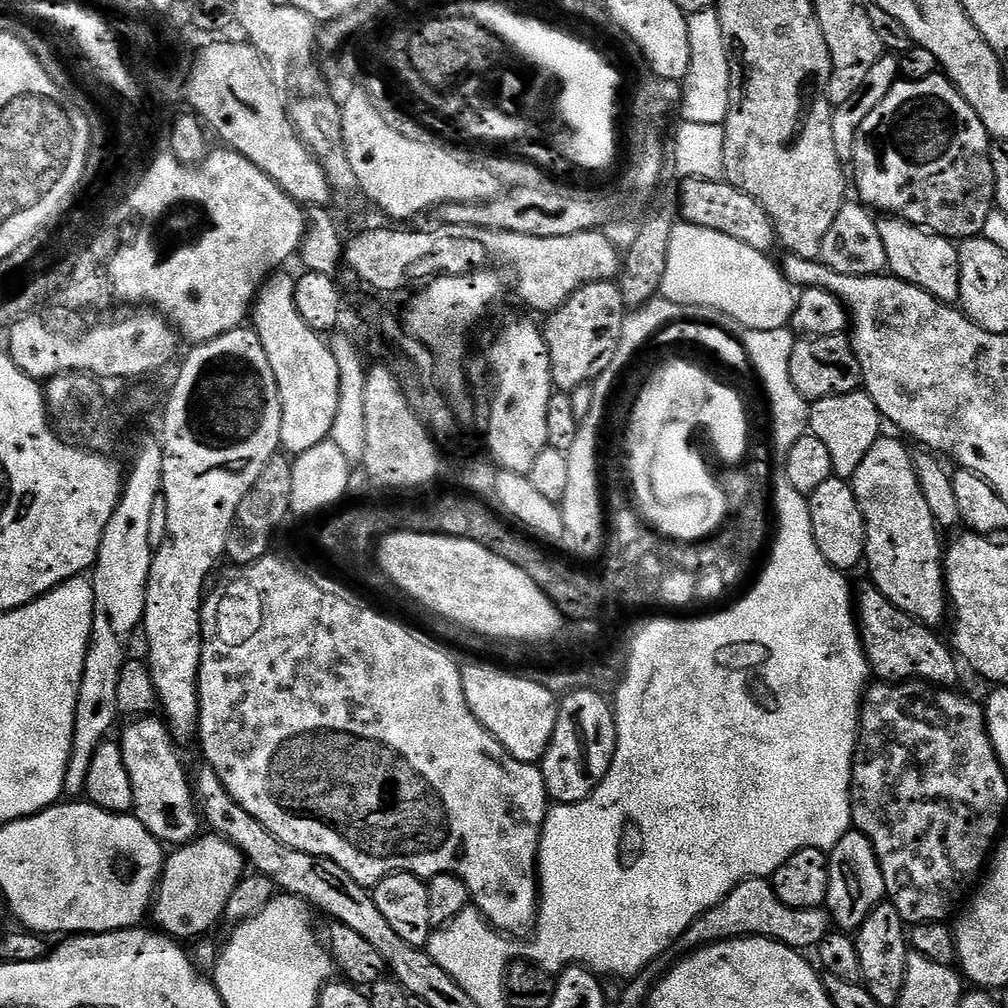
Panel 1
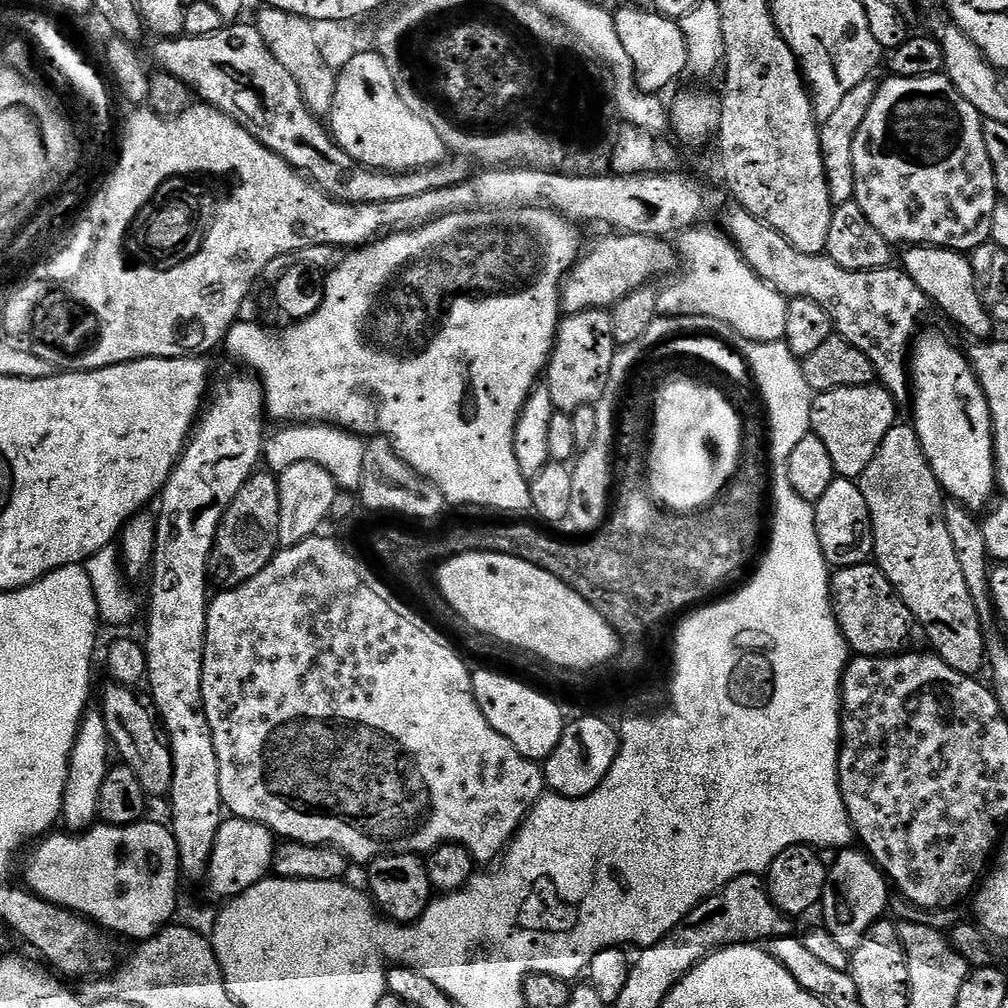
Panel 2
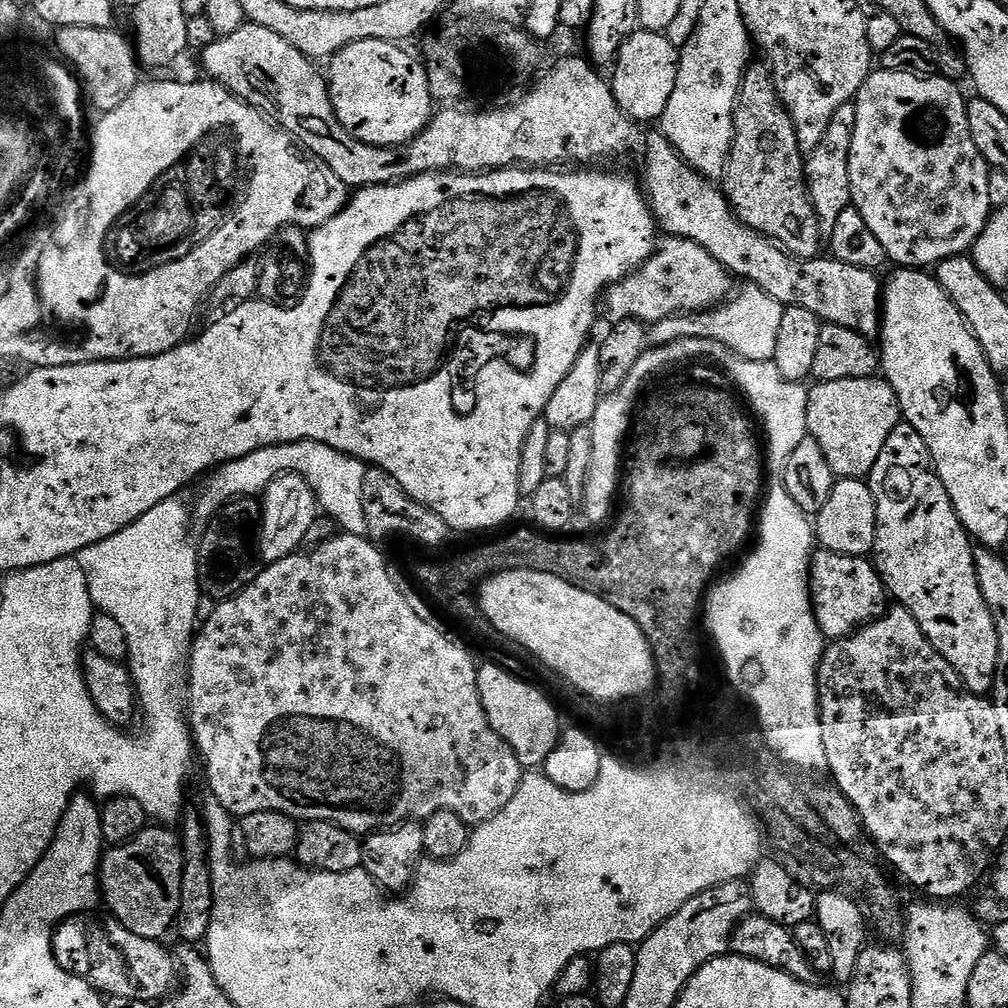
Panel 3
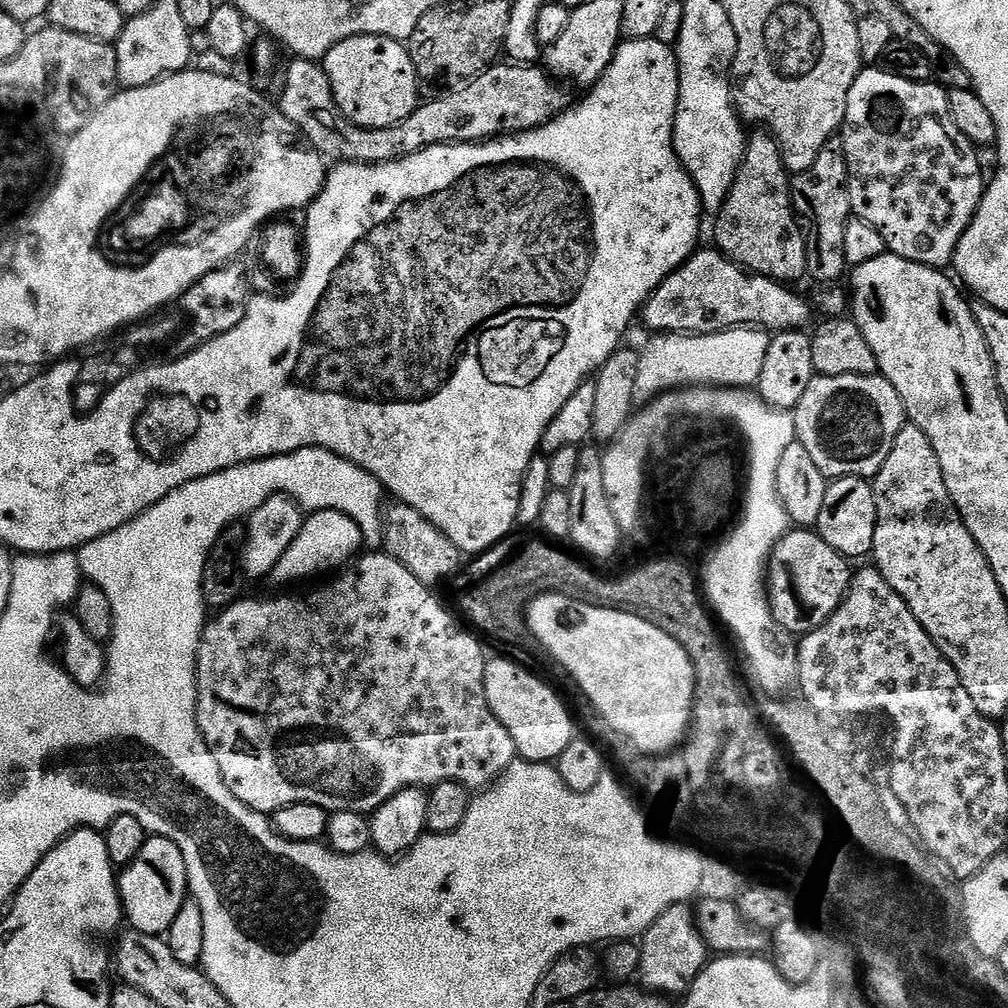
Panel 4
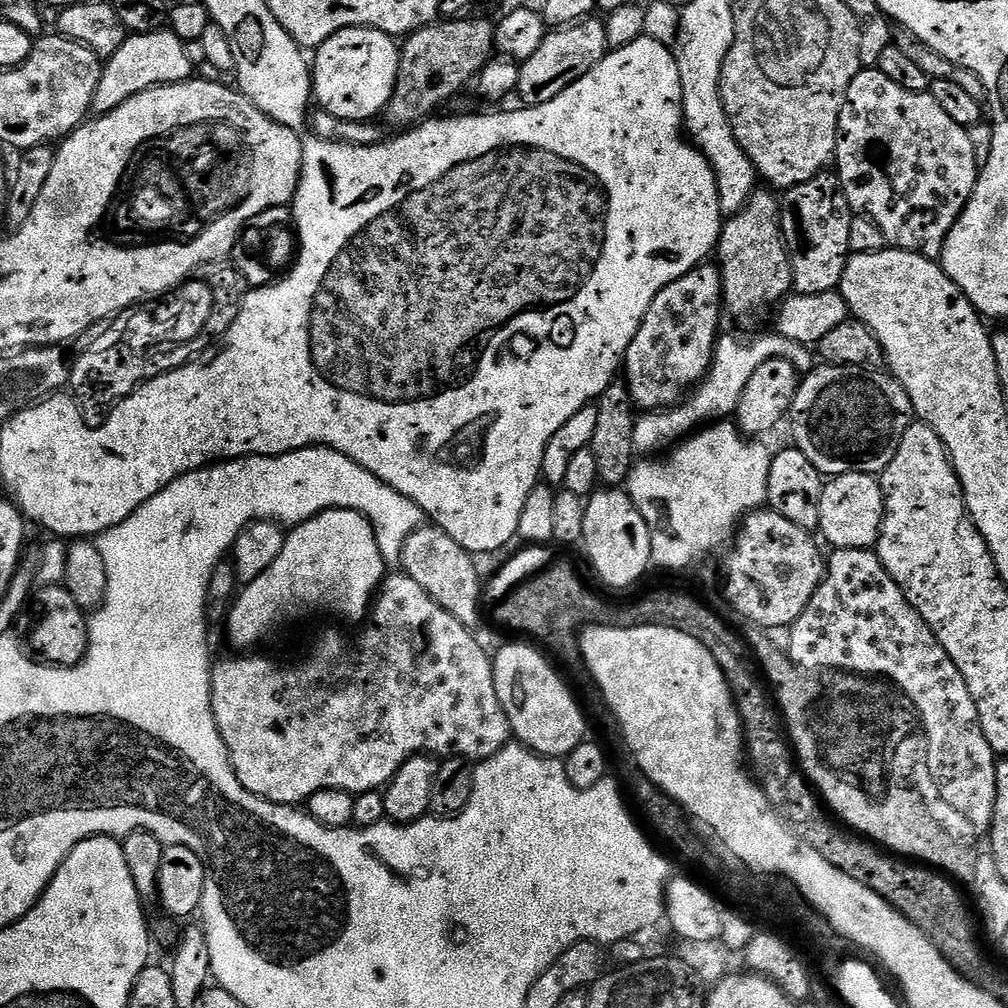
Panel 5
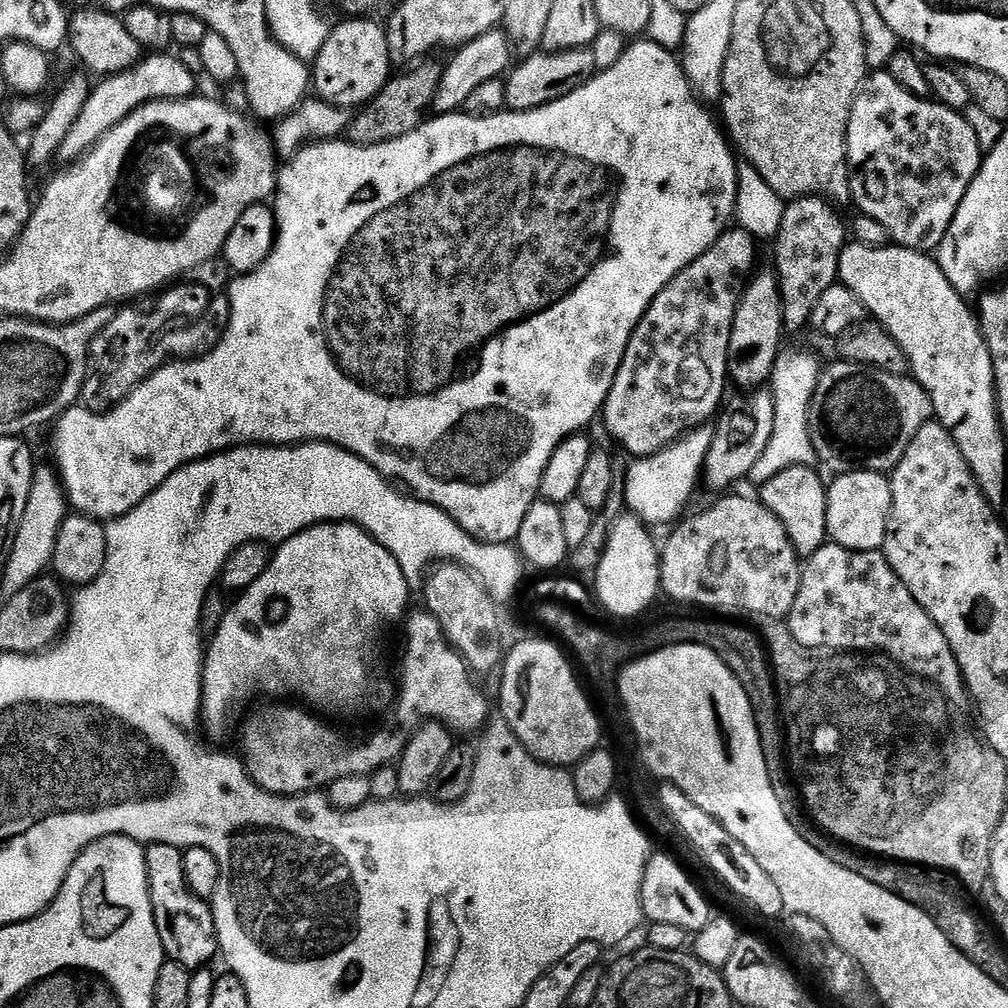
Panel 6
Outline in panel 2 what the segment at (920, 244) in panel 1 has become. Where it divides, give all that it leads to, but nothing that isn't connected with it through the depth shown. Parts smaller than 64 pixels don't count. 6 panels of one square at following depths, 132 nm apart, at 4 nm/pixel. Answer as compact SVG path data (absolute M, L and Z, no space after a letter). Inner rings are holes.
M912 246L905 252L908 253L904 256L902 267L904 273L914 282L914 286L918 286L918 290L926 294L929 302L935 307L937 304L962 331L969 332L973 336L973 341L987 341L993 335L994 321L980 296L971 259L965 253L955 252L949 248Z

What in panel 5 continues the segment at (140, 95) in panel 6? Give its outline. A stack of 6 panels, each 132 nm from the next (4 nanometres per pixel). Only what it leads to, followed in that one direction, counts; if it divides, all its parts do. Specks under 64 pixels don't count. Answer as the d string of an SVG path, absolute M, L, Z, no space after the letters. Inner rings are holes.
M170 30L159 32L137 32L114 50L112 56L103 61L100 70L98 90L90 105L96 116L104 116L114 111L122 102L134 98L151 88L160 88L163 84L182 84L193 79L194 69L190 58L186 58L186 46Z

